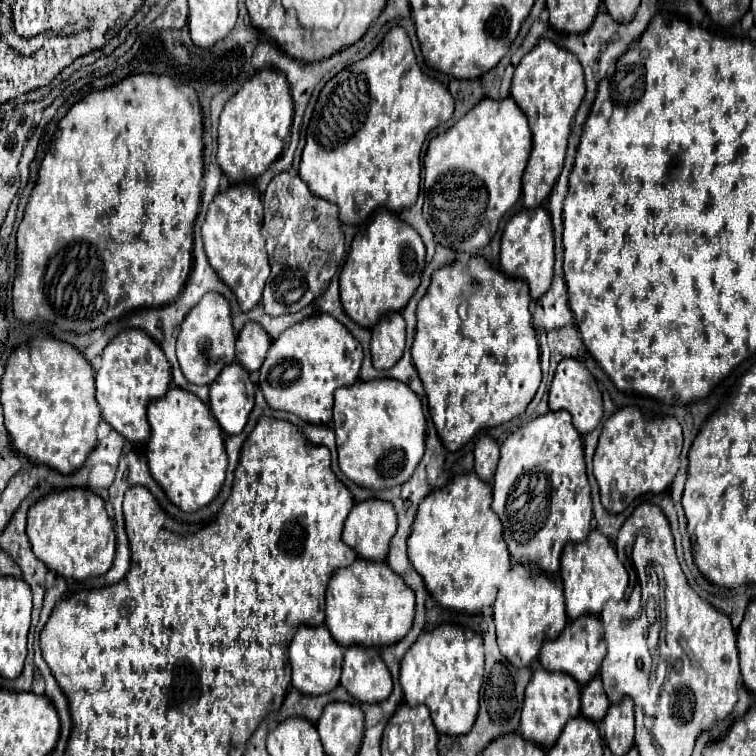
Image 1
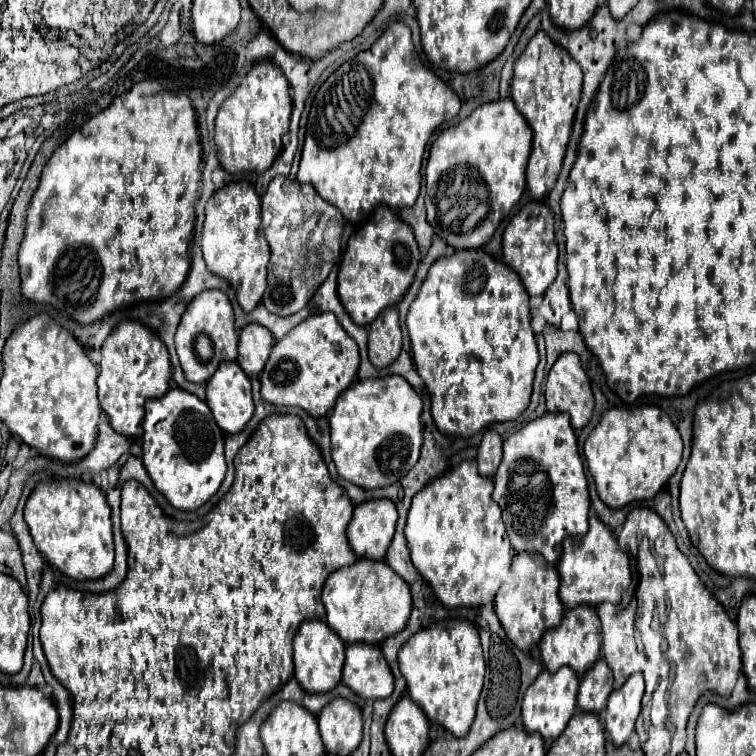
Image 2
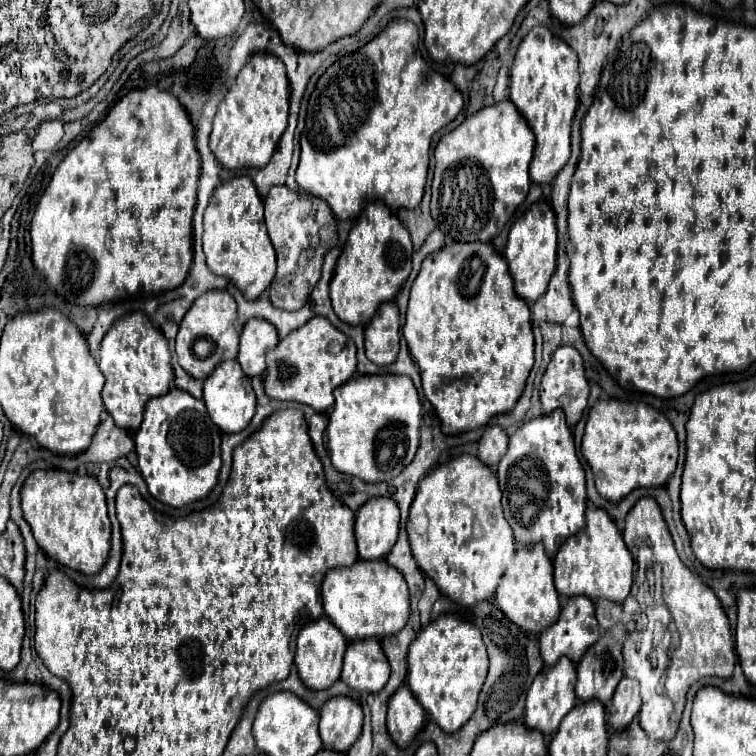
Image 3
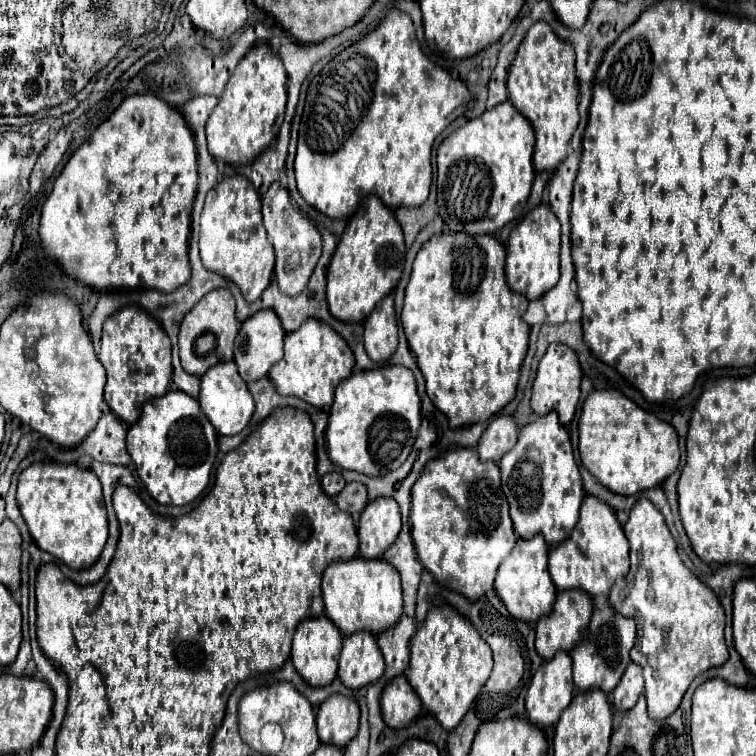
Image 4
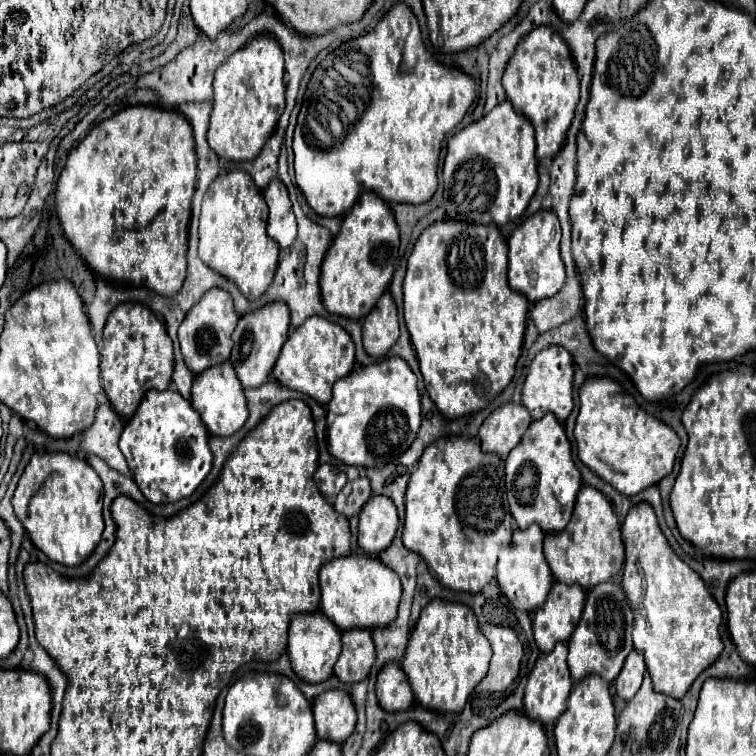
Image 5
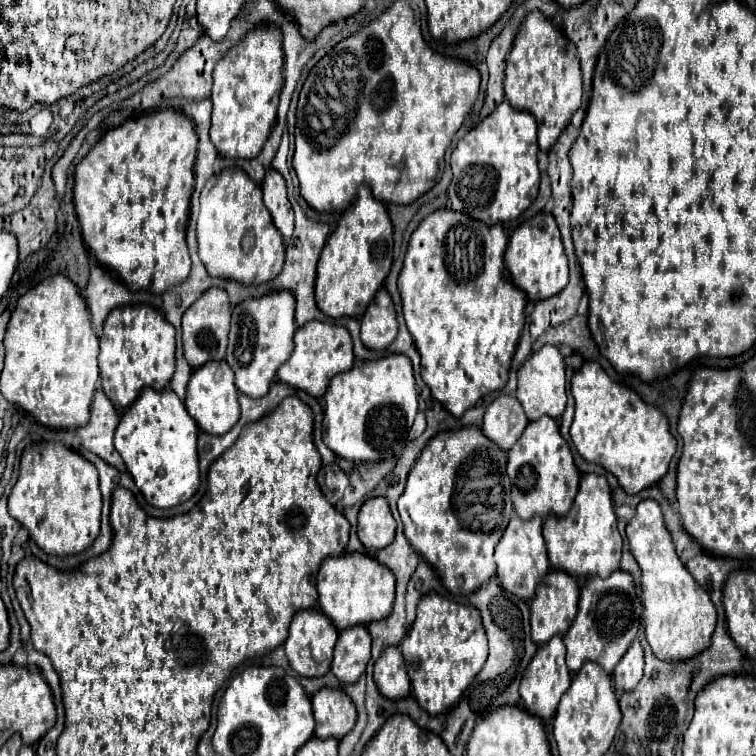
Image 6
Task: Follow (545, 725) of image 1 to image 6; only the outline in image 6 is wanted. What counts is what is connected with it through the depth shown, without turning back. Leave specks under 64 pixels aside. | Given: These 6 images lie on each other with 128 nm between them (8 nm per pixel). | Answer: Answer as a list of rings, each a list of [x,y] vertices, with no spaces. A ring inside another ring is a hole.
[[[552,636],[552,640],[548,640],[548,644],[542,644],[538,646],[534,658],[530,660],[524,676],[522,676],[522,682],[520,682],[520,696],[522,696],[522,702],[526,706],[526,710],[538,718],[550,718],[554,712],[556,712],[556,706],[560,702],[560,696],[568,690],[570,682],[572,682],[572,676],[570,676],[570,670],[566,668],[566,662],[564,662],[564,642],[562,642],[562,636]]]

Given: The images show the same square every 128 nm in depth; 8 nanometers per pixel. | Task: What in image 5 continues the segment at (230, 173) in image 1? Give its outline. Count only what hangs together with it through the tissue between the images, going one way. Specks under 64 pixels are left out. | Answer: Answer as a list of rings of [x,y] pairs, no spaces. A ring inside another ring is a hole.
[[[260,34],[236,50],[214,74],[210,148],[226,160],[254,160],[278,124],[284,110],[284,90],[284,54],[272,34]]]

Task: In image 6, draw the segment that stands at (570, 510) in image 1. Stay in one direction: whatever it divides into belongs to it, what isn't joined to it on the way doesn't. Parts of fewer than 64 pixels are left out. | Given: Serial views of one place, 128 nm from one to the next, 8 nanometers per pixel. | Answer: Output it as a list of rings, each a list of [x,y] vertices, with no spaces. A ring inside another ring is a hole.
[[[542,416],[536,422],[530,422],[524,430],[524,436],[508,452],[508,476],[512,480],[512,502],[514,510],[522,520],[532,516],[558,514],[564,516],[578,492],[580,472],[572,460],[566,440],[560,436],[558,424],[550,416]]]

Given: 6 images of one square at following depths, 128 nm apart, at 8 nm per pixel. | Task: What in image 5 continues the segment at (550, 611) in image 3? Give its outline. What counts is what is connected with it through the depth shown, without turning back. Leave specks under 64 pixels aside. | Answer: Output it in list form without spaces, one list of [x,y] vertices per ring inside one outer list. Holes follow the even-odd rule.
[[[532,524],[524,530],[516,528],[512,532],[508,552],[502,552],[498,558],[496,580],[500,584],[500,590],[508,596],[508,600],[512,602],[514,608],[526,610],[530,614],[536,612],[536,608],[540,608],[540,604],[544,604],[546,594],[552,584],[552,572],[550,572],[548,562],[544,560],[544,554],[542,554],[542,540],[544,540],[544,532],[538,524]]]

